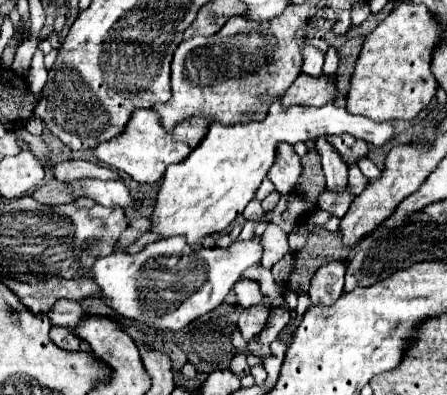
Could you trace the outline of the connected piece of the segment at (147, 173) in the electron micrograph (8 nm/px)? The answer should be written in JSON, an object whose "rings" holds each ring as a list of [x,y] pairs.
{"rings":[[[154,109],[134,111],[130,123],[126,125],[126,131],[108,143],[100,143],[98,149],[94,149],[94,155],[104,165],[126,171],[134,181],[140,181],[140,183],[160,181],[168,165],[182,163],[182,159],[186,159],[186,155],[190,155],[190,151],[194,151],[194,147],[198,147],[200,139],[204,139],[212,121],[202,119],[202,117],[184,119],[174,127],[174,131],[166,131],[166,129],[162,129],[158,119],[160,117]]]}

